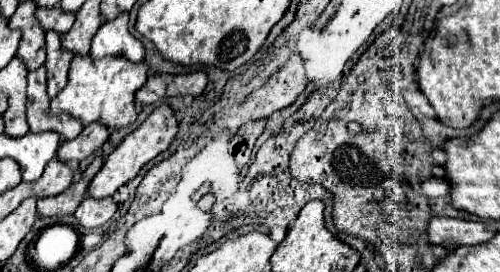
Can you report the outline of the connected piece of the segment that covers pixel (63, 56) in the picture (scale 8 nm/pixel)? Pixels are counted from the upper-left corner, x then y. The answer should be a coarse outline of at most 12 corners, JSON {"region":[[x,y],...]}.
{"region":[[55,31],[45,35],[47,95],[67,85],[73,53],[61,51]]}

